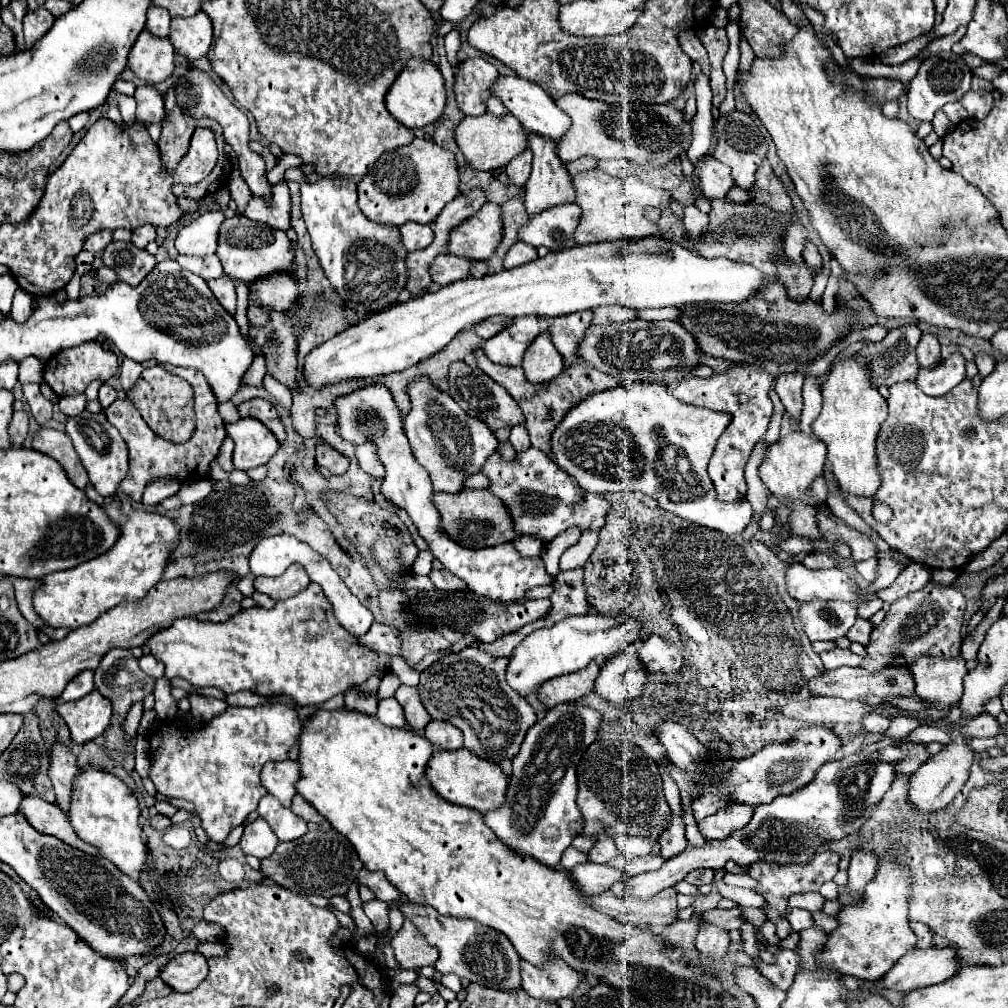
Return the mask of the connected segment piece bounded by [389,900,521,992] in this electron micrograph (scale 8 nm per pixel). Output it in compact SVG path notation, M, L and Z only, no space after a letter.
M395 900L389 902L389 906L399 908L403 916L409 918L419 928L419 932L429 940L429 944L439 950L441 956L435 962L437 972L441 974L451 972L457 974L459 978L467 978L471 982L477 982L493 990L505 990L505 992L521 990L521 966L519 966L521 958L505 934L487 928L483 924L477 924L473 920L443 916L425 904L411 904L411 902L401 904L399 900Z

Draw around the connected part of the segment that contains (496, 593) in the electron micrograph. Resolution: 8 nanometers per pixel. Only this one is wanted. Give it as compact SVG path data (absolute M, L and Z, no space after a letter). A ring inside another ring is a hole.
M373 384L363 388L361 392L347 394L343 398L335 400L335 408L339 414L339 434L349 440L351 444L363 444L363 442L375 442L379 448L379 458L385 464L385 478L381 484L381 494L391 500L395 506L403 508L409 518L413 520L419 536L427 542L433 556L455 576L459 576L471 592L477 592L479 596L485 596L489 600L497 600L501 604L513 604L517 600L525 598L525 592L535 586L553 584L553 576L547 574L541 556L527 558L517 552L513 544L499 544L493 548L461 548L457 542L453 542L445 530L441 528L441 514L431 504L433 500L433 488L429 474L421 464L417 464L407 436L403 432L403 418L401 412L395 406L393 396L383 384Z

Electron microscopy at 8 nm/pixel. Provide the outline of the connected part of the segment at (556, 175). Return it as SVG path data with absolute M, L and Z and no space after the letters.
M529 134L529 148L533 150L533 170L529 176L529 182L525 184L525 208L527 214L539 214L551 206L559 206L559 204L567 204L567 202L575 202L575 192L573 192L573 182L571 176L567 172L567 168L563 166L561 158L557 156L557 146L553 146L551 140L543 140L543 136L537 134Z

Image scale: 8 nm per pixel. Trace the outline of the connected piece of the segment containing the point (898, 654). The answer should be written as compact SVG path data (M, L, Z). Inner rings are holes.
M933 578L905 598L891 604L881 626L873 628L871 644L867 646L871 658L865 658L865 670L881 670L887 666L911 666L923 654L931 656L957 656L961 652L961 626L967 600L955 586L941 584Z

